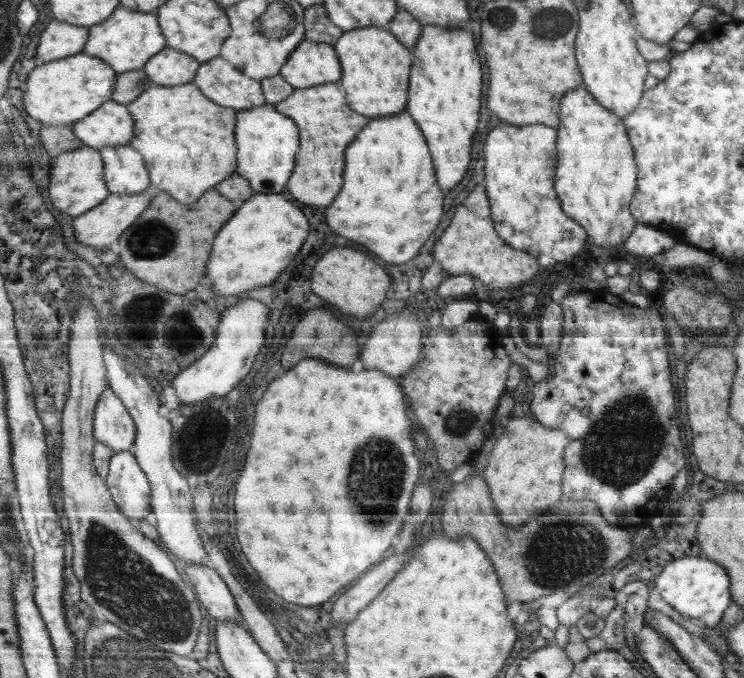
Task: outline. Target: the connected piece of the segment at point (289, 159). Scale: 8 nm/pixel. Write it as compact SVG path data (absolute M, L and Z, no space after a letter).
M267 102L263 106L237 111L236 118L235 172L248 179L255 194L281 194L296 164L296 150L299 149L298 126L290 116L278 112L276 105Z

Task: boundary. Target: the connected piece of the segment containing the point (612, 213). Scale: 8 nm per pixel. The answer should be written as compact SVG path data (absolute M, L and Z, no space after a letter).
M581 83L574 92L564 96L564 108L560 108L560 126L557 128L557 156L556 176L554 188L558 192L562 210L566 216L580 220L588 233L588 240L600 248L612 248L626 243L636 228L636 220L629 211L630 201L636 193L636 166L634 151L629 136L621 119L611 109L604 108Z

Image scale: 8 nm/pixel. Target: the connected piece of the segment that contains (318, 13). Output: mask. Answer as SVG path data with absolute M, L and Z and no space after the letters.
M313 4L305 9L306 38L316 44L336 44L344 30L327 16L323 4Z

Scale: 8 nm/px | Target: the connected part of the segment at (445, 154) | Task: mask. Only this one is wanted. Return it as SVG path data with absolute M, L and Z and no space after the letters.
M435 24L424 25L425 30L421 34L414 48L414 62L411 64L412 96L407 99L408 112L412 112L412 118L420 128L424 128L424 136L428 136L428 144L432 144L432 160L436 160L436 172L440 172L440 188L444 194L448 194L466 174L470 164L470 148L472 148L472 136L478 126L480 118L480 106L482 106L482 62L476 54L476 42L472 38L470 30L464 28L447 28Z

